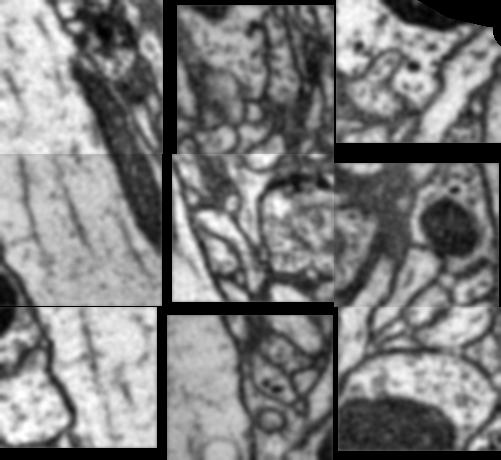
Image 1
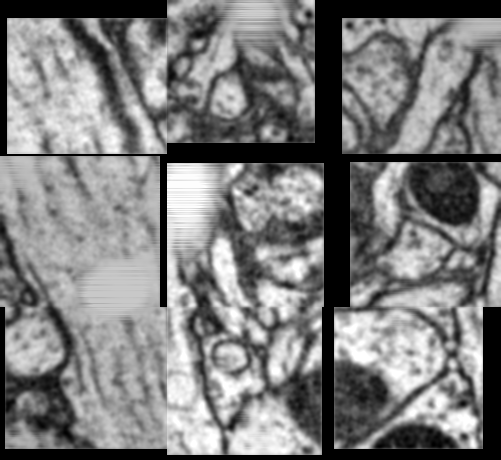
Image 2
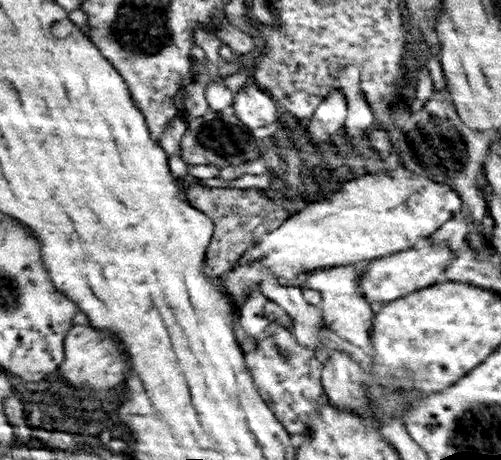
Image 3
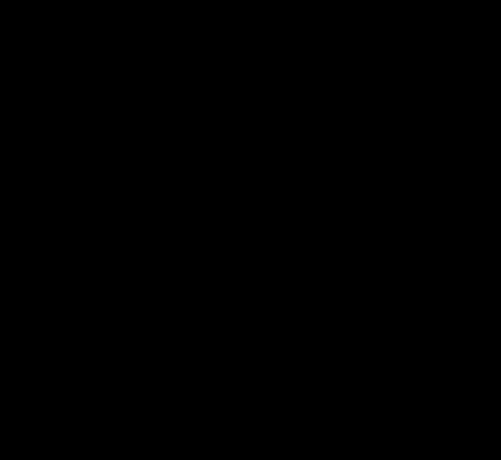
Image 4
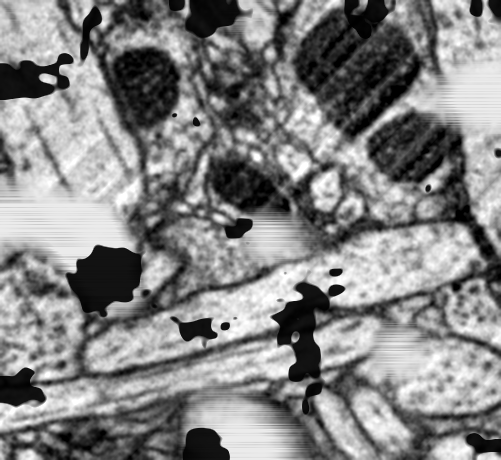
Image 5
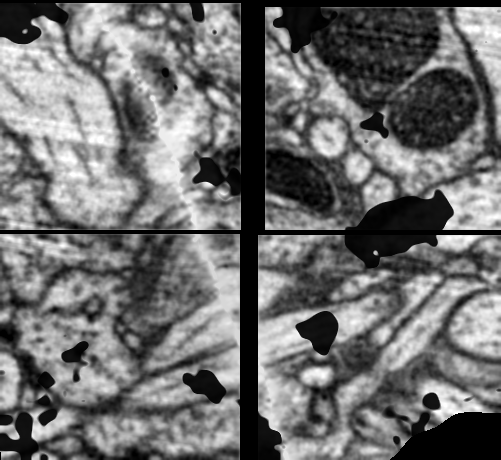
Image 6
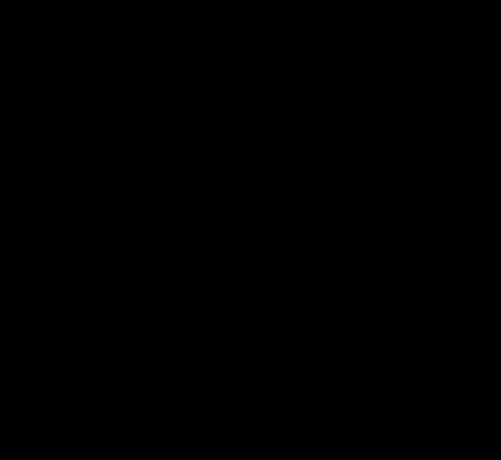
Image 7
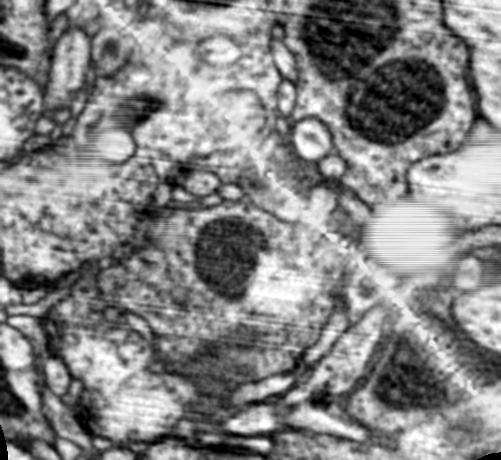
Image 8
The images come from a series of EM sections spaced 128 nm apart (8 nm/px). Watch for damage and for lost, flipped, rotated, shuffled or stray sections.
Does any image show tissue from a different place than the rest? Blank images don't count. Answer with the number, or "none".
none

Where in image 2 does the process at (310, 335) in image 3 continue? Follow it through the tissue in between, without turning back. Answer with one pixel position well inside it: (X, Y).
(227, 272)

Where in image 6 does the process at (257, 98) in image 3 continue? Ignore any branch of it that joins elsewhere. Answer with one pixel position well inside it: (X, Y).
(329, 137)

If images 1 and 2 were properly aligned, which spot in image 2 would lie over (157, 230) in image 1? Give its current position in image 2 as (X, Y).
(135, 178)

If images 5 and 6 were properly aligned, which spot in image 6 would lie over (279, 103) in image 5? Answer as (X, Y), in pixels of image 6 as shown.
(303, 76)

